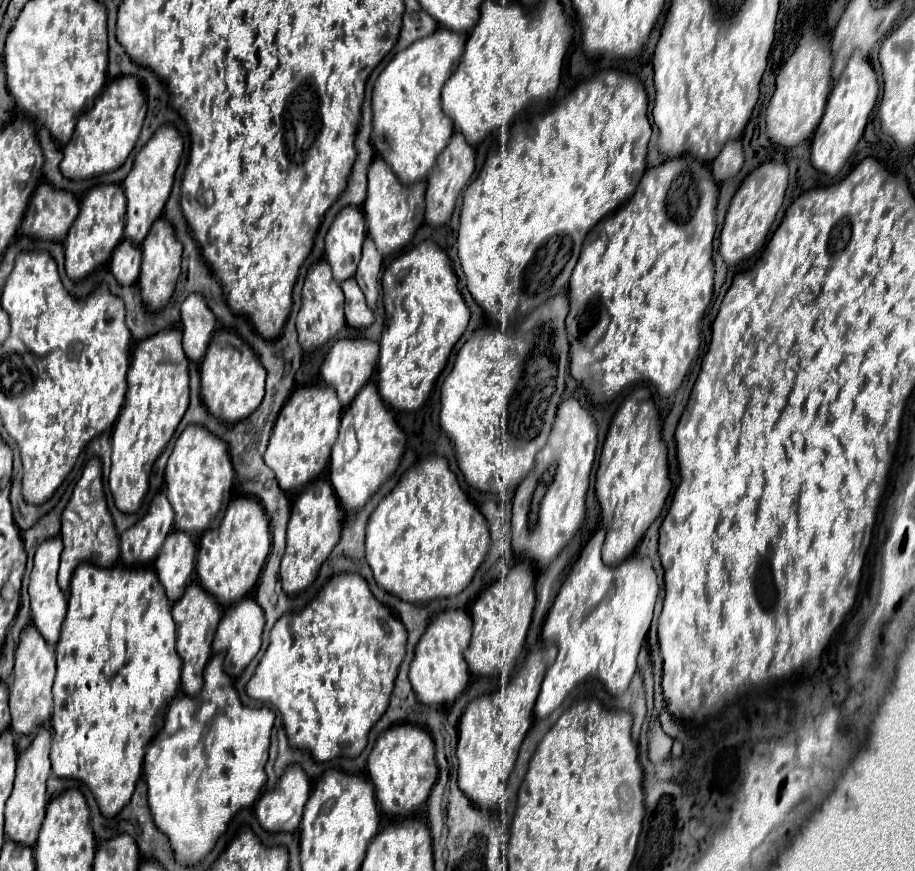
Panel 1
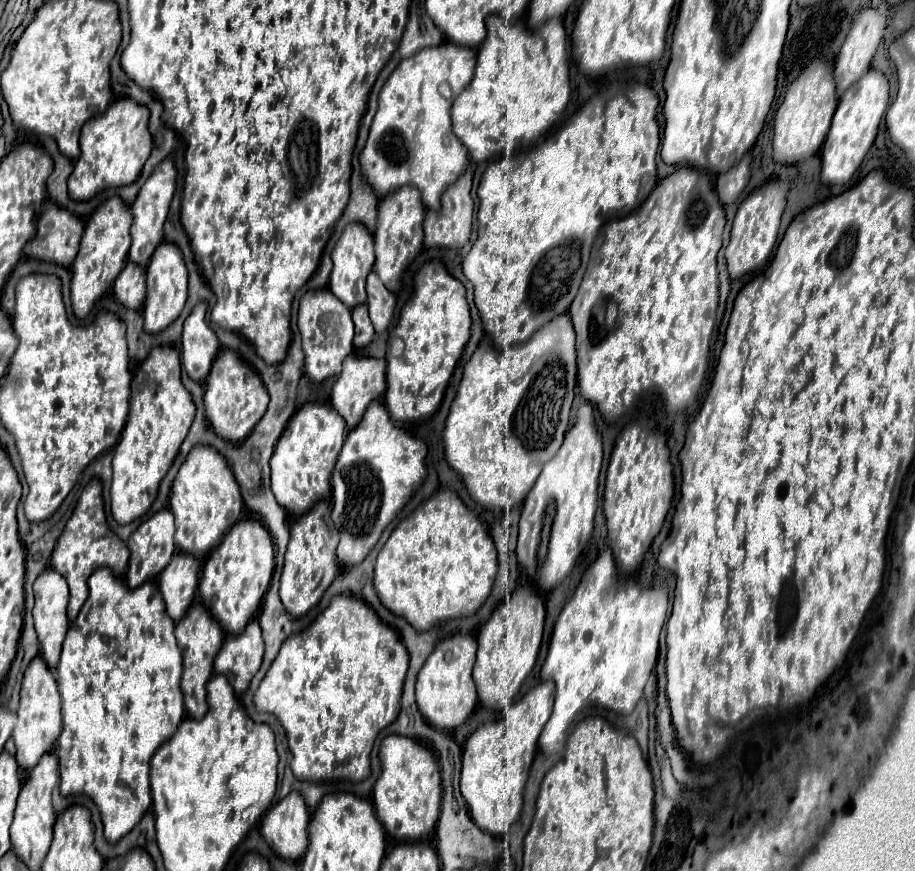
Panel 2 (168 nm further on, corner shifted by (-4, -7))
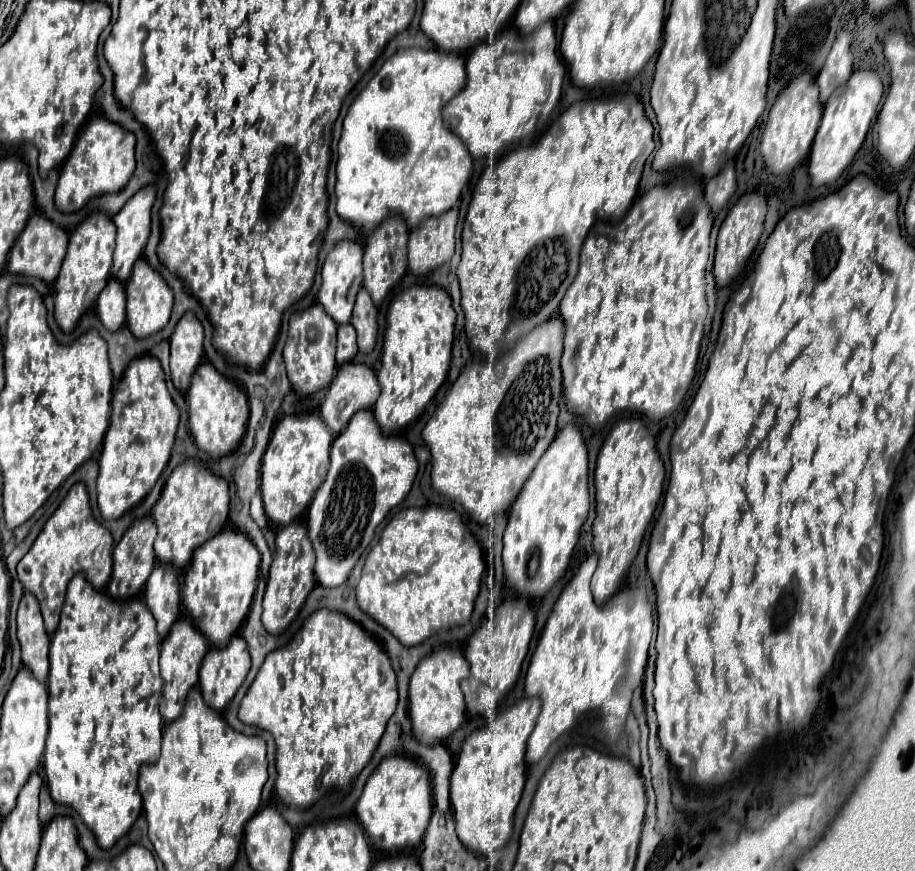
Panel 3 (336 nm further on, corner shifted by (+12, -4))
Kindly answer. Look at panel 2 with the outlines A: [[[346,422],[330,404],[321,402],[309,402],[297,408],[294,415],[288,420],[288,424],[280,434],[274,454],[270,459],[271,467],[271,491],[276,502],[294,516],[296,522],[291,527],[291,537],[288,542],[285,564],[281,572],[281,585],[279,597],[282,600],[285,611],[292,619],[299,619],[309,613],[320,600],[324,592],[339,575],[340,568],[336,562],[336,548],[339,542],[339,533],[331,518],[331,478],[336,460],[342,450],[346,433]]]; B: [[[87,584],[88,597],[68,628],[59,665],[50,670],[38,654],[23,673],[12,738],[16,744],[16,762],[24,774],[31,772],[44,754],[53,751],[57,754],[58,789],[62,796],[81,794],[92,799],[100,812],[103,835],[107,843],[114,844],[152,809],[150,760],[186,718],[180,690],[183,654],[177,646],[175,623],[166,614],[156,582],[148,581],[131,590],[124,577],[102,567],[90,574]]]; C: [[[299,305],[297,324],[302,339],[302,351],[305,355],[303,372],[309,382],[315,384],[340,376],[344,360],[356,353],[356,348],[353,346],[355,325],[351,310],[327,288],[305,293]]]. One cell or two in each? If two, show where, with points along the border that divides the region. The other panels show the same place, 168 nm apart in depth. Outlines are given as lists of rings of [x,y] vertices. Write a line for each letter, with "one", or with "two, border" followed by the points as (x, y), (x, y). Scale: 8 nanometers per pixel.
A: two, border (327, 499), (321, 499), (314, 503), (297, 518)
B: two, border (54, 671), (60, 696), (61, 715), (61, 731), (53, 748), (54, 750)
C: one

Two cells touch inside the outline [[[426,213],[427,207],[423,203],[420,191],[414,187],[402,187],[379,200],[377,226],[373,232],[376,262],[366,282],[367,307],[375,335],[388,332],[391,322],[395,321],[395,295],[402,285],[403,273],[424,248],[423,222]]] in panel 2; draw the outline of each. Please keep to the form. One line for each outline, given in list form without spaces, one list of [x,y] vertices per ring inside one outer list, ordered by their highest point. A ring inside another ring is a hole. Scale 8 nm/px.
[[[402,187],[379,200],[377,226],[373,232],[376,262],[373,271],[388,291],[397,293],[402,285],[404,271],[423,251],[423,222],[427,207],[423,203],[420,191],[414,187]]]
[[[375,271],[368,274],[366,282],[367,307],[369,317],[374,326],[375,335],[382,335],[394,322],[394,308],[396,306],[396,294],[388,291]]]

